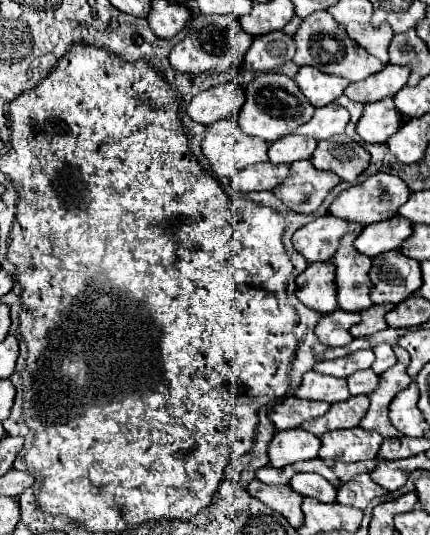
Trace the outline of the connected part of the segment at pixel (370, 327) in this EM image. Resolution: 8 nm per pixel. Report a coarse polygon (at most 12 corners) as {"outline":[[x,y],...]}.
{"outline":[[372,304],[350,328],[354,338],[386,330],[384,314],[394,304]]}

